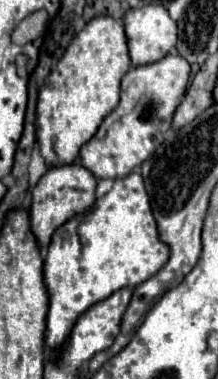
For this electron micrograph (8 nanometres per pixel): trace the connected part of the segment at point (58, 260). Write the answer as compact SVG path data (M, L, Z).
M132 172L132 176L124 176L114 180L112 190L94 202L94 208L86 210L84 214L78 214L76 218L68 220L64 226L60 226L46 252L44 260L44 284L50 296L48 316L46 316L46 334L44 342L50 352L50 358L56 358L68 340L68 334L72 332L72 326L84 310L94 306L96 302L102 302L104 298L112 296L116 290L128 286L136 288L142 282L146 282L150 276L154 276L170 258L170 248L160 240L156 220L152 216L150 200L146 194L146 188L142 184L142 176L138 172Z

